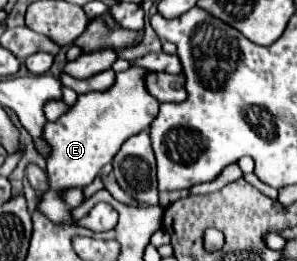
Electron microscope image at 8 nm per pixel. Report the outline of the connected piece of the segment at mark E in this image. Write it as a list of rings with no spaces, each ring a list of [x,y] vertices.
[[[130,67],[122,73],[116,73],[116,81],[110,89],[78,95],[76,103],[58,121],[44,125],[42,141],[50,147],[50,153],[46,157],[46,175],[50,189],[44,193],[38,209],[54,223],[70,221],[70,209],[58,197],[58,193],[68,187],[90,185],[100,169],[114,159],[122,143],[138,131],[146,131],[158,115],[160,103],[154,101],[146,87],[142,87],[142,75],[144,69],[140,67]]]

